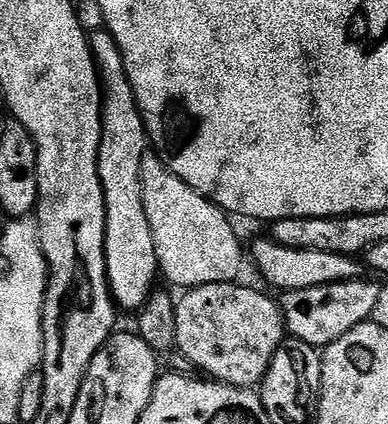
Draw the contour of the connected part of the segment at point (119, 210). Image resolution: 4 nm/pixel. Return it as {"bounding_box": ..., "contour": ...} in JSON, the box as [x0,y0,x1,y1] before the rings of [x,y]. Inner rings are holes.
{"bounding_box":[90,28,160,312],"contour":[[[107,28],[99,29],[91,31],[90,45],[102,91],[98,176],[102,180],[106,208],[104,255],[108,269],[108,286],[112,289],[112,300],[117,307],[124,309],[125,306],[132,312],[139,312],[157,285],[156,278],[158,280],[160,269],[150,220],[147,219],[146,204],[143,203],[142,160],[144,154],[150,150],[150,139],[148,129],[144,126],[144,117],[138,108],[138,100],[134,96],[134,88],[126,76],[122,51]]]}

